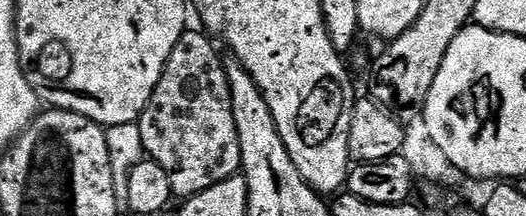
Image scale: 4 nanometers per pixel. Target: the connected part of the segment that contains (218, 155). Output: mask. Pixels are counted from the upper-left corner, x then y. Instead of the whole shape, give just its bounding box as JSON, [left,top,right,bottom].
[137,32,243,199]

